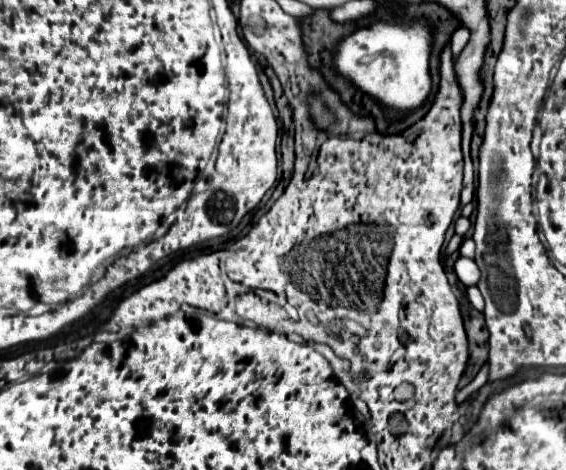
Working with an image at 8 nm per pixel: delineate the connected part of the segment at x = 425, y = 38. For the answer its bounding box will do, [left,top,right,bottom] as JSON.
[335,22,431,110]

